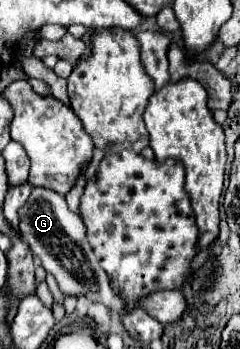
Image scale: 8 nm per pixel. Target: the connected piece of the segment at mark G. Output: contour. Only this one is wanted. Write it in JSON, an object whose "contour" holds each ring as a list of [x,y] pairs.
{"contour":[[[48,188],[32,190],[28,202],[20,208],[18,230],[20,230],[22,240],[30,246],[32,254],[40,258],[42,268],[56,278],[56,284],[64,296],[74,296],[74,298],[84,296],[92,302],[104,304],[108,310],[116,314],[128,312],[124,298],[120,298],[112,290],[108,274],[104,274],[104,270],[96,262],[96,256],[92,254],[92,246],[88,242],[86,226],[82,218],[68,210],[62,194],[52,192]]]}

